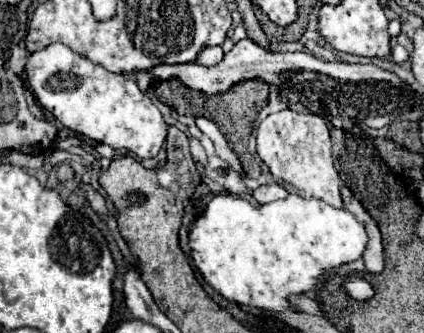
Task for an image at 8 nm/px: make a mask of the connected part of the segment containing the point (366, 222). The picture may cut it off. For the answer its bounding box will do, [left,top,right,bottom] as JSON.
[353,207,384,273]

